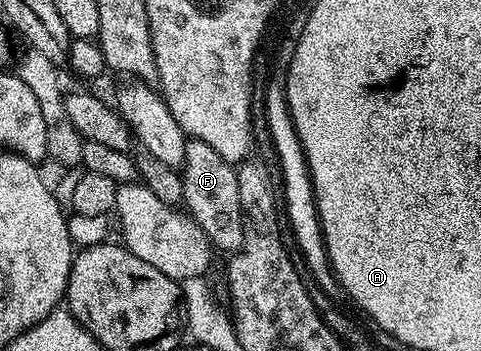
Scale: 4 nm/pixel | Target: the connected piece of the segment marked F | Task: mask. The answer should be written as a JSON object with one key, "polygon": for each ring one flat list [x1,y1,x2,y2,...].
{"polygon":[[190,139,186,142,180,174,183,183,182,205,185,212,201,227,215,250,223,249,226,255,237,253,244,243,237,168,220,159,218,152,212,151,208,143]]}

